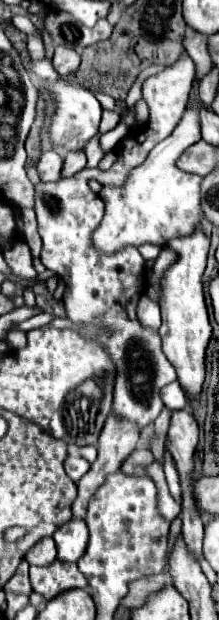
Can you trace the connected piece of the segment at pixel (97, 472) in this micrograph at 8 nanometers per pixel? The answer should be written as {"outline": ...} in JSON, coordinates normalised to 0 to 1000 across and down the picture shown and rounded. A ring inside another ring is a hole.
{"outline":[[[521,668],[493,671],[475,694],[447,710],[447,739],[420,748],[411,761],[356,777],[356,800],[329,813],[329,829],[384,835],[402,806],[429,800],[447,784],[475,781],[502,761],[539,761],[557,745],[594,735],[594,729],[630,716],[639,697],[612,697],[594,684],[557,684],[557,677],[521,677]]]}

